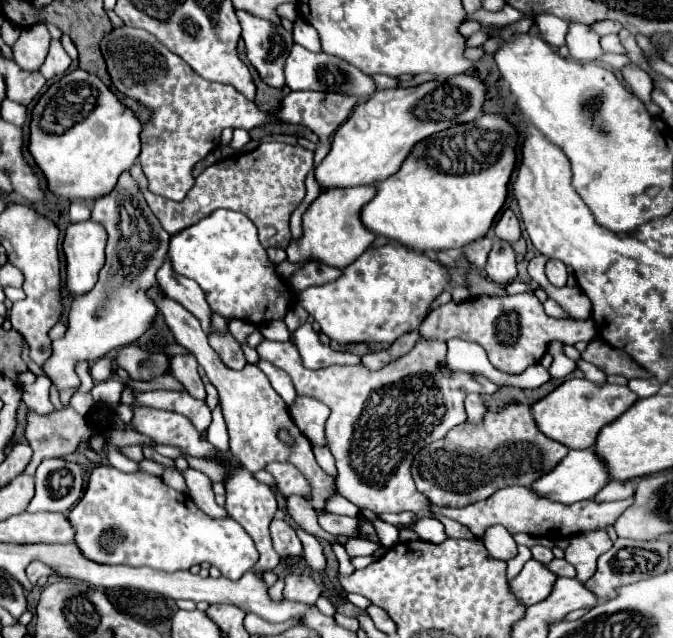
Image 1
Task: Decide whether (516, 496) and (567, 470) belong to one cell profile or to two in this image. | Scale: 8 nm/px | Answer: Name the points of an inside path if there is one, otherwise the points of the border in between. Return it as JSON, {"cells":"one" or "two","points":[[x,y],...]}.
{"cells":"two","points":[[531,487],[538,495],[558,503],[563,503],[564,505],[594,498]]}

